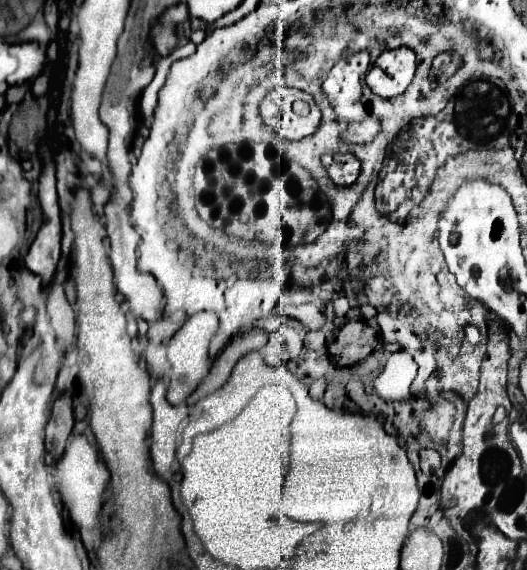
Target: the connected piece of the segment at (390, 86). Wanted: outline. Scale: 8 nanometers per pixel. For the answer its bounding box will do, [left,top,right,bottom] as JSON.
[365,47,415,99]

